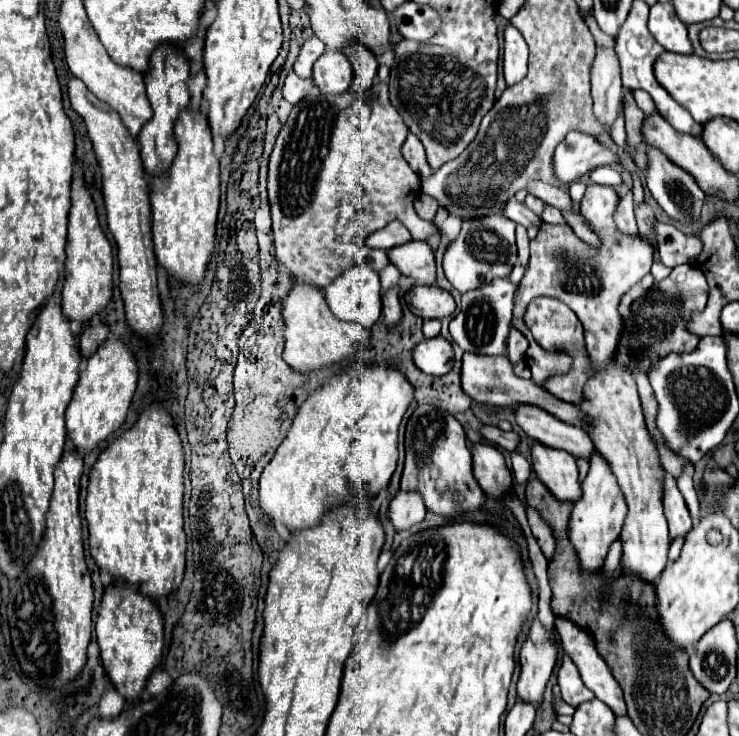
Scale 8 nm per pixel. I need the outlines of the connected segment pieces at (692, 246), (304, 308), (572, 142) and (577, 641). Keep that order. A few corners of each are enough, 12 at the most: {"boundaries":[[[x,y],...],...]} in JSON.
{"boundaries":[[[657,223],[661,263],[671,269],[695,263],[699,237],[675,225]],[[293,277],[283,299],[293,369],[351,361],[367,341],[323,291]],[[571,131],[555,149],[555,175],[573,183],[619,153]],[[555,619],[565,653],[583,683],[615,715],[625,701],[595,639],[569,619]]]}

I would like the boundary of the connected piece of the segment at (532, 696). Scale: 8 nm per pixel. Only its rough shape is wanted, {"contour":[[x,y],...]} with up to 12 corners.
{"contour":[[535,619],[519,655],[517,695],[535,707],[557,647]]}

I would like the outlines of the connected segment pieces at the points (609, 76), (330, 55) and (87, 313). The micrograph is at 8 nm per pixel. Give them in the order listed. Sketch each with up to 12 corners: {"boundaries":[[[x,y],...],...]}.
{"boundaries":[[[597,47],[593,111],[611,129],[623,85],[617,53]],[[325,51],[313,67],[321,93],[351,87],[353,69],[341,51]],[[83,173],[71,183],[63,315],[111,299],[113,251]]]}

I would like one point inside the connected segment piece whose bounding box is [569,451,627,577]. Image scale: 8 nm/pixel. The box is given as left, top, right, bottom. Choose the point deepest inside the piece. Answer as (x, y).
(597, 518)

